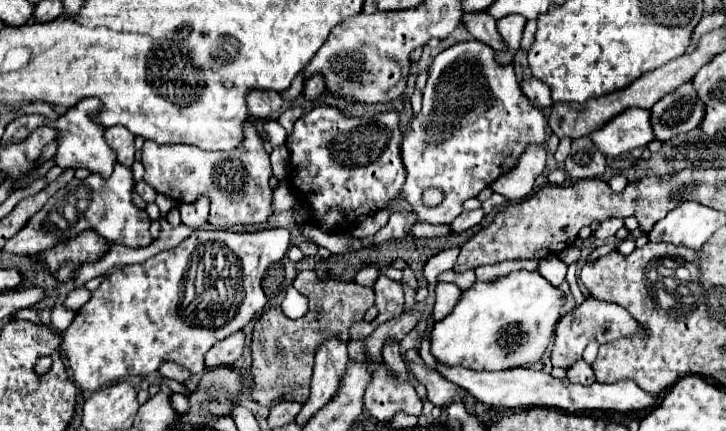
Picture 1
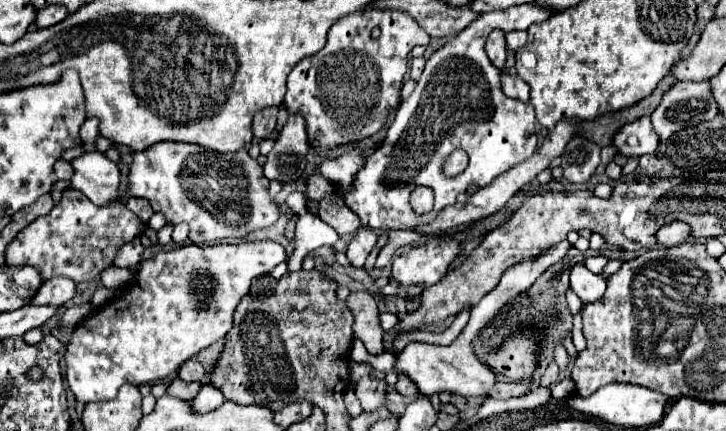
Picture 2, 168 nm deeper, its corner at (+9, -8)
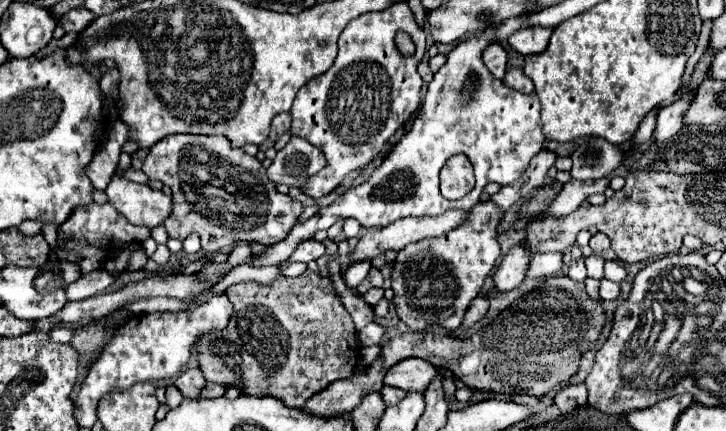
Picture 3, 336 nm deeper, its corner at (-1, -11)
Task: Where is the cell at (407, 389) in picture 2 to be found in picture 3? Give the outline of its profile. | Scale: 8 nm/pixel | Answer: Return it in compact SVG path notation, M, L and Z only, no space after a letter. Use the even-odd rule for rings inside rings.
M384 386L384 388L380 390L380 396L382 396L384 404L386 404L386 406L390 406L390 404L398 404L398 402L406 396L406 392L404 392L404 390L398 390L398 388Z

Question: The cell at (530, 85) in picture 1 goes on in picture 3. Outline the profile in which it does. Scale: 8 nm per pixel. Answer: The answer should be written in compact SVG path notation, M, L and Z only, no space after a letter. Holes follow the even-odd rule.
M508 70L506 76L502 78L502 82L514 90L520 90L524 94L530 94L534 90L534 84L532 80L522 72L522 70Z

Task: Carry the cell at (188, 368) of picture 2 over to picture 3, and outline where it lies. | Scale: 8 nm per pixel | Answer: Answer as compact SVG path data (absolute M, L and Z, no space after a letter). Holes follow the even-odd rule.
M190 368L190 370L182 372L182 374L174 380L174 386L176 386L176 388L182 392L182 396L188 398L188 400L192 400L192 398L198 400L204 384L206 384L206 380L204 380L200 368Z

